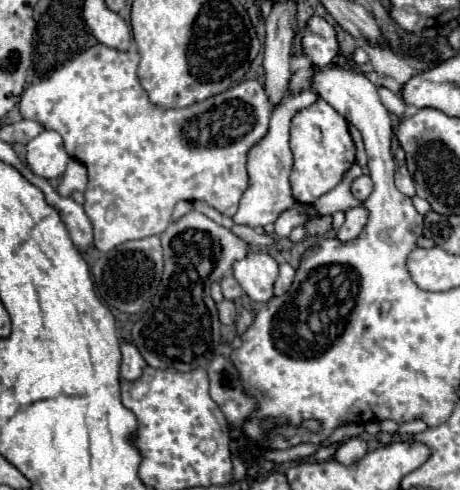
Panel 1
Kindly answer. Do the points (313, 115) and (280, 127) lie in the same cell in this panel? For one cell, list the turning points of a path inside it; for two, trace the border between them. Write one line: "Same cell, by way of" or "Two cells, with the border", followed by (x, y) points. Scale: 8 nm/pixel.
Two cells, with the border (302, 204), (294, 198), (290, 184), (290, 174), (293, 168), (293, 154), (289, 143), (290, 126), (296, 112), (314, 104), (317, 96)

